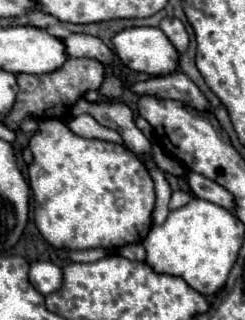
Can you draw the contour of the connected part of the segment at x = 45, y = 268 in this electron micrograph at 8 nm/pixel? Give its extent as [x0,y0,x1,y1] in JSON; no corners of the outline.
[29,262,63,296]

